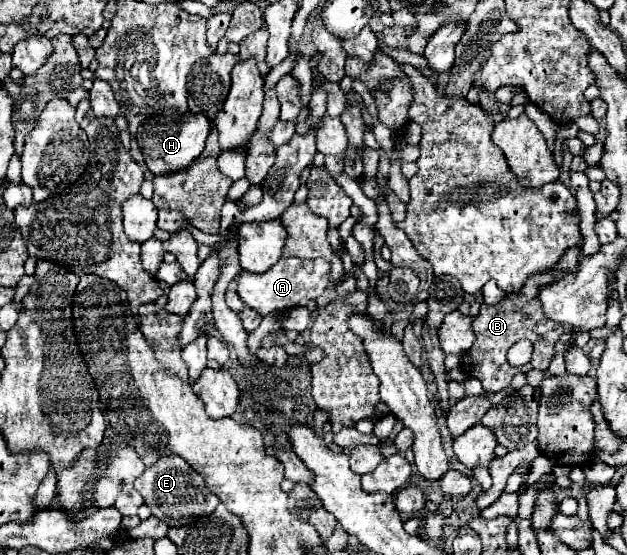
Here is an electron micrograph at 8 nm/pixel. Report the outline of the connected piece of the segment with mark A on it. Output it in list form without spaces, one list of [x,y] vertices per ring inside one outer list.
[[[281,257],[269,271],[255,275],[255,273],[239,273],[237,277],[237,293],[241,301],[255,309],[261,317],[269,313],[281,313],[287,309],[293,309],[309,299],[317,299],[315,293],[321,293],[329,287],[329,271],[331,265],[325,259],[317,261],[303,261],[295,257]]]

